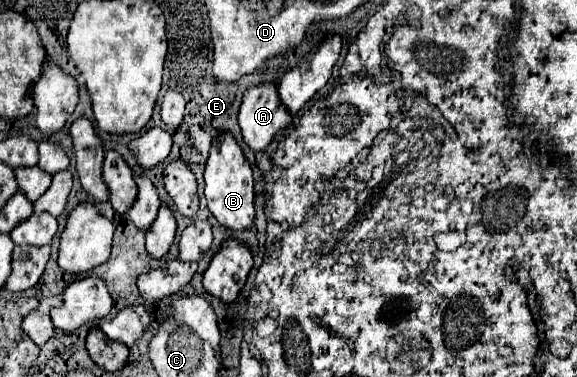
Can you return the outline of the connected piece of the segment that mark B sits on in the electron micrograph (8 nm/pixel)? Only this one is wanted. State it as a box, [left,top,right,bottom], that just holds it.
[204,132,254,232]

